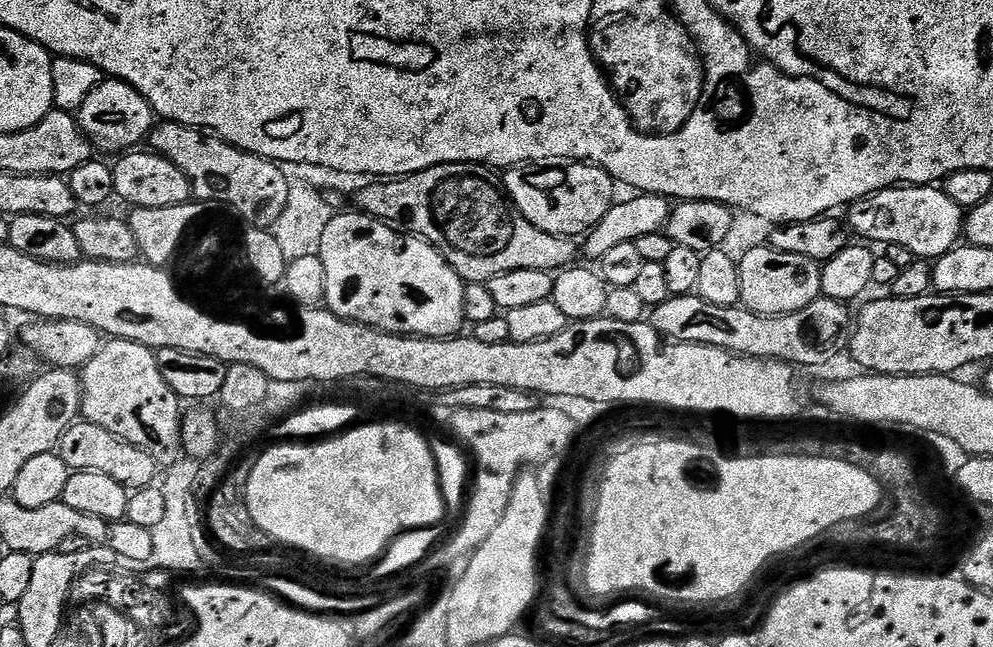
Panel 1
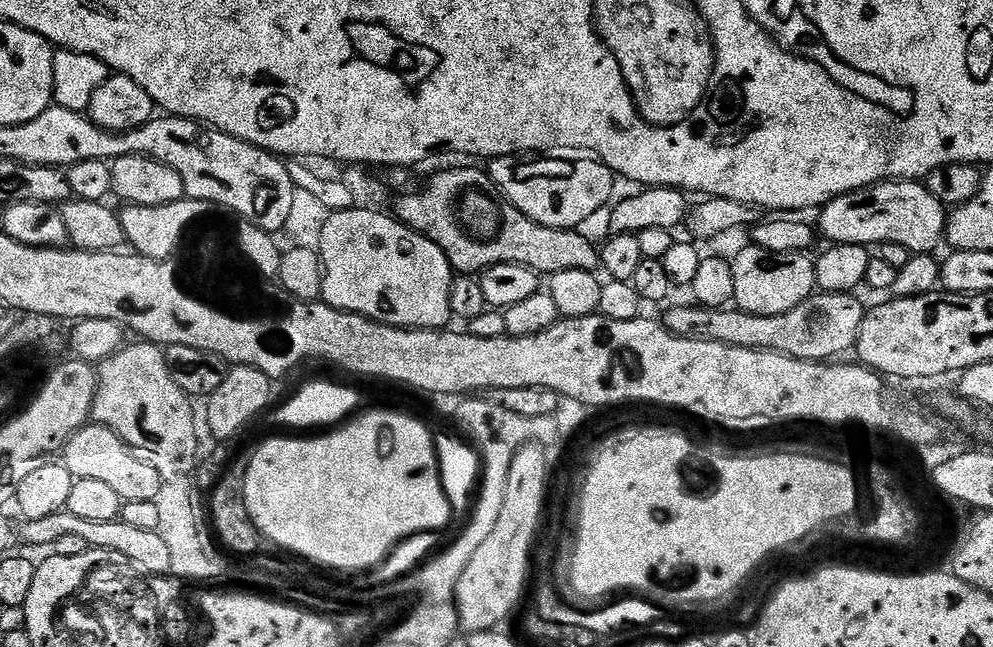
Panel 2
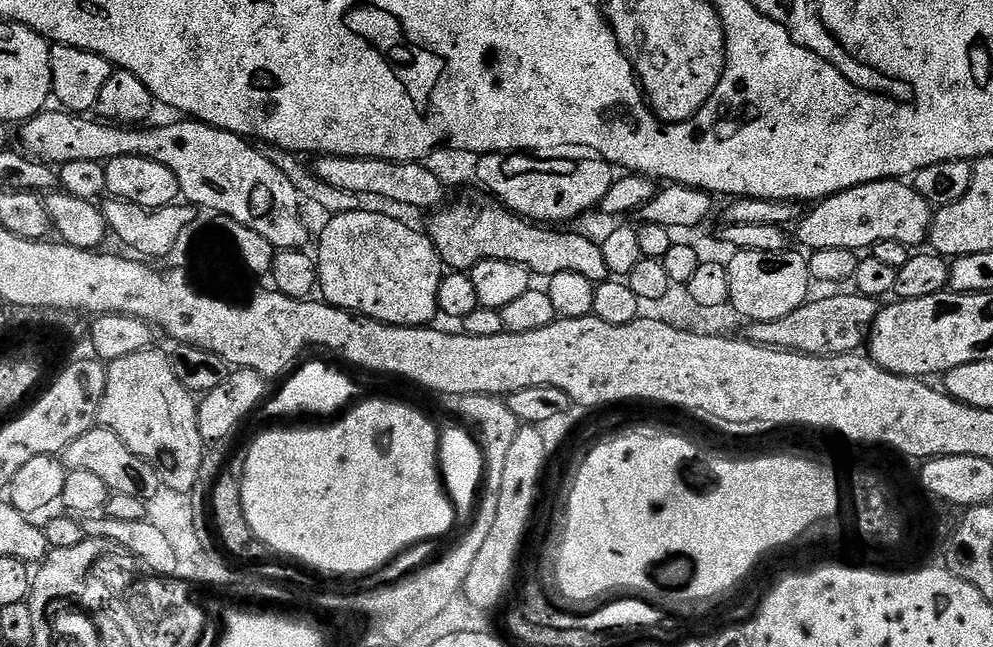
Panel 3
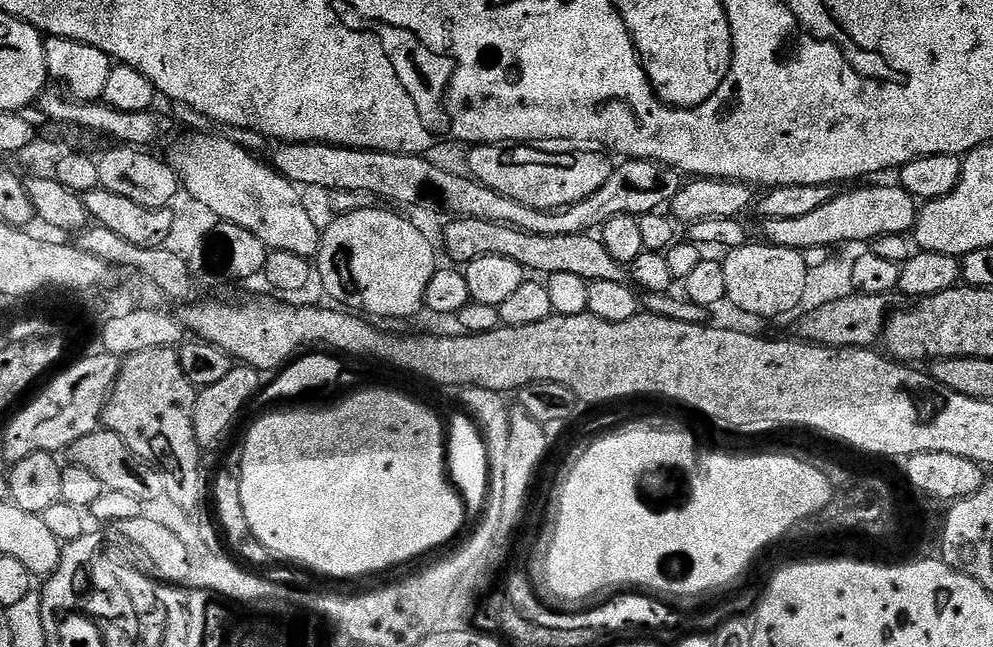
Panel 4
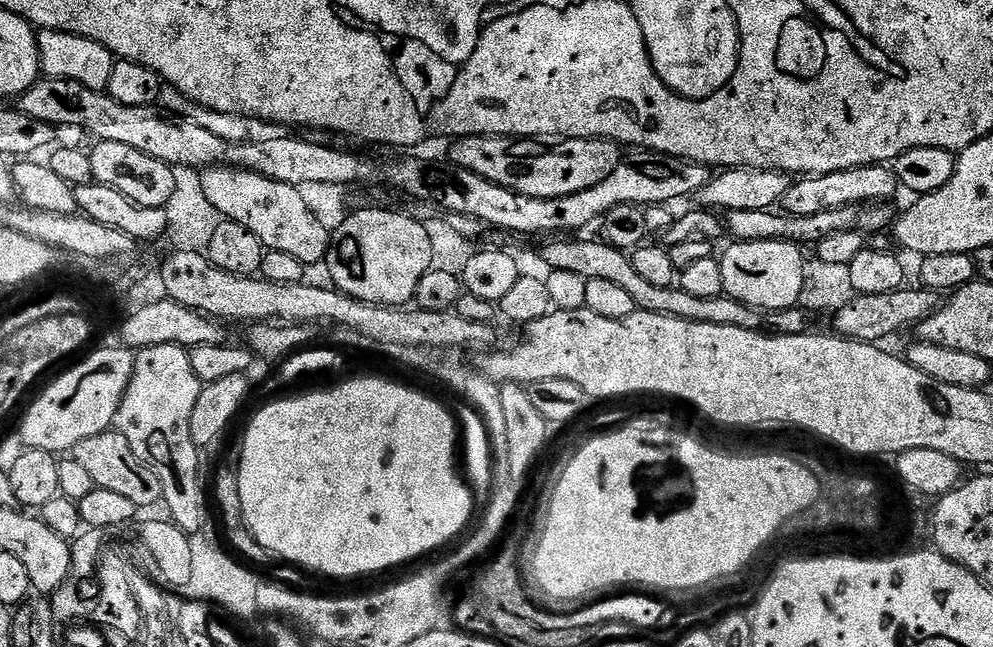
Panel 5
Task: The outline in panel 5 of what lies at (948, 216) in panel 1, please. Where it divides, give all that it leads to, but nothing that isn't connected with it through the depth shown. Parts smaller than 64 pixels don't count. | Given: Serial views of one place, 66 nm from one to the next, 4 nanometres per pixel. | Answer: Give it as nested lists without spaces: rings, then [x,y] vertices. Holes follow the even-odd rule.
[[[884,202],[866,204],[863,207],[839,208],[809,218],[789,216],[782,212],[769,211],[732,211],[725,215],[724,223],[729,235],[737,241],[790,241],[794,244],[815,245],[834,233],[859,232],[864,234],[883,233],[893,223],[894,212]],[[888,224],[888,227],[886,227]]]

